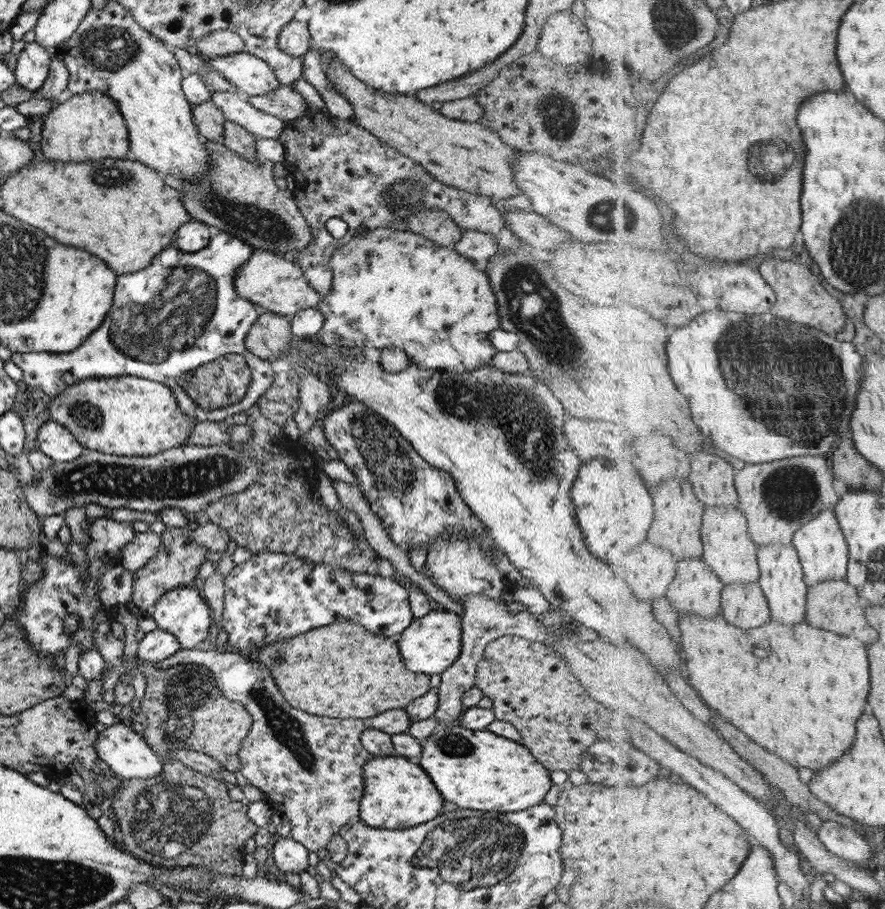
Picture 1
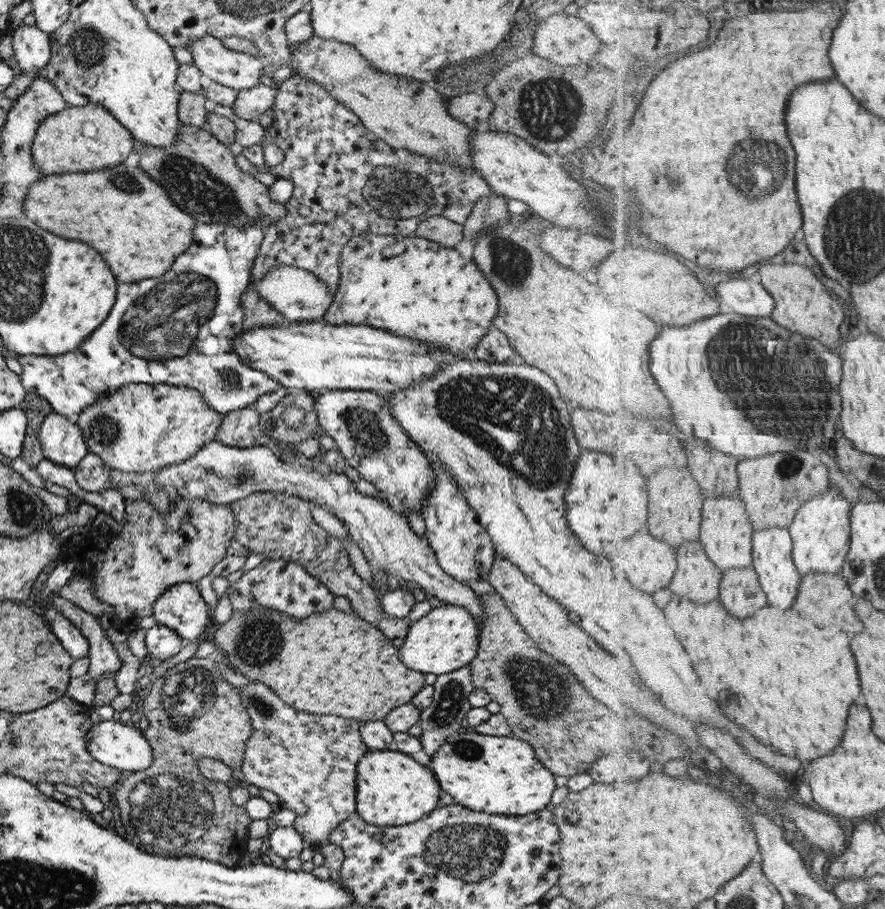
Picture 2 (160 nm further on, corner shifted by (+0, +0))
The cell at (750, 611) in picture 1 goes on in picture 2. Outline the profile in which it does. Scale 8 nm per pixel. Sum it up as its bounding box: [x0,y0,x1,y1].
[721,567,769,618]

